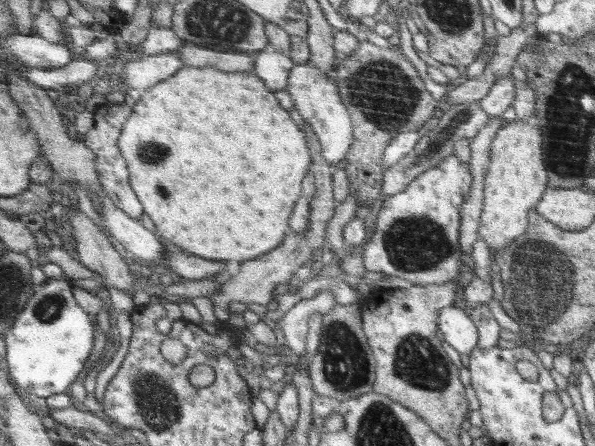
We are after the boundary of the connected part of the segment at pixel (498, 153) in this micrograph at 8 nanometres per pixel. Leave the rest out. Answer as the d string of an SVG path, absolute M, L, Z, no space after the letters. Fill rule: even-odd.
M537 114L515 119L500 127L491 144L490 162L484 177L479 239L493 251L502 252L528 228L528 214L541 203L548 190L548 176L542 158L542 135Z

